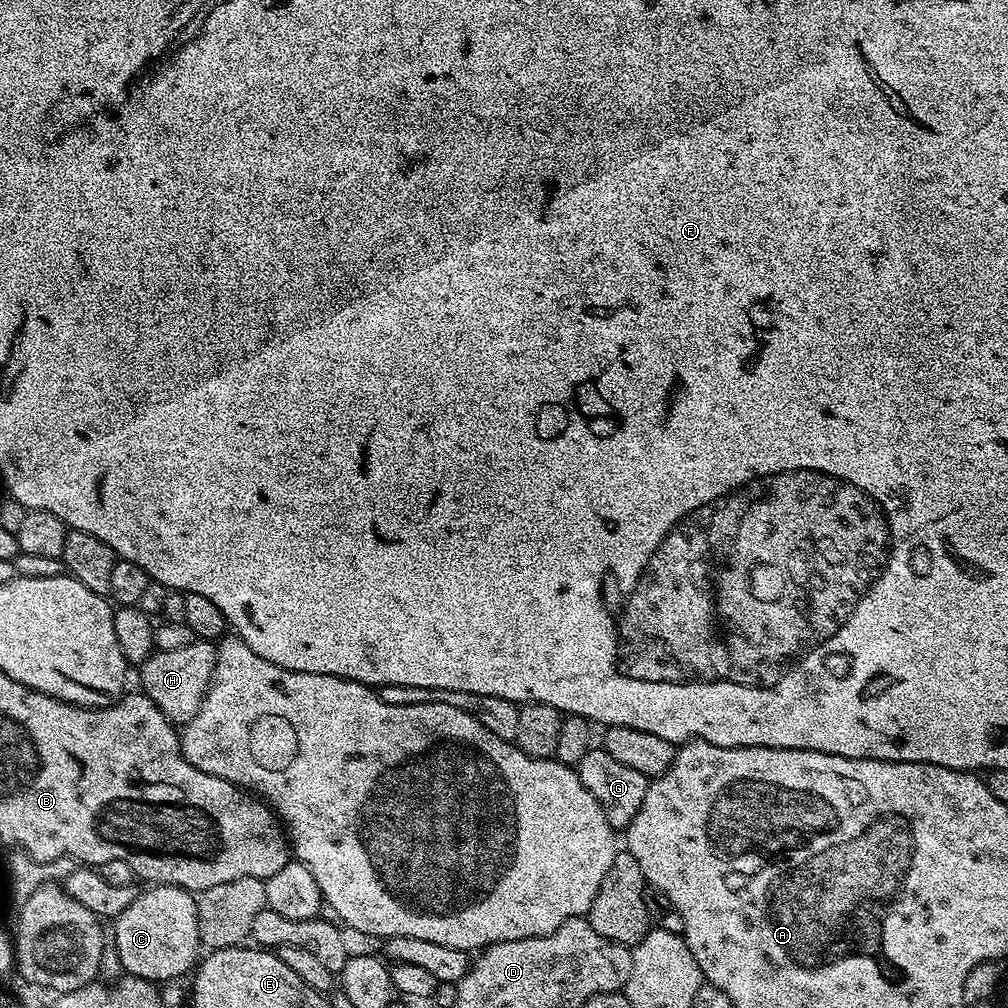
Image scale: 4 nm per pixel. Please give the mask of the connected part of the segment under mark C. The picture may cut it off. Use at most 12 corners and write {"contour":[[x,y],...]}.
{"contour":[[157,884],[114,921],[129,976],[187,977],[202,952],[196,896]]}

